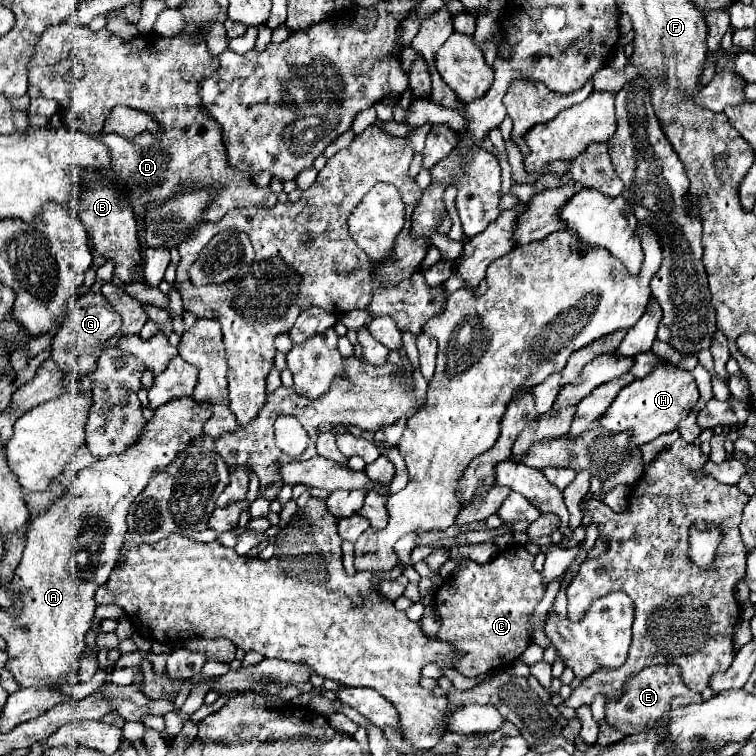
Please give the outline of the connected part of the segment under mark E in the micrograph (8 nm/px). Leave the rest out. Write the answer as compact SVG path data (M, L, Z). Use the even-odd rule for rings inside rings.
M655 664L635 674L635 678L627 682L627 690L623 690L619 698L611 698L611 702L605 704L605 718L611 726L621 730L623 734L637 734L647 726L663 726L663 722L667 722L665 716L669 714L669 710L701 700L703 700L701 694L689 690L683 678L679 678L679 666Z

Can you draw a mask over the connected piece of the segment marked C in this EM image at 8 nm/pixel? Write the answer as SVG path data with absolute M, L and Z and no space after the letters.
M509 546L487 564L477 564L477 562L463 564L457 570L457 574L447 578L435 592L435 608L441 618L441 630L437 638L441 642L449 642L455 650L459 650L457 672L461 672L463 676L475 678L479 674L491 672L501 666L506 669L509 662L517 660L529 646L531 636L527 630L527 620L529 620L527 616L533 612L535 604L545 594L543 576L533 568L533 558L535 556L529 554L523 546Z

